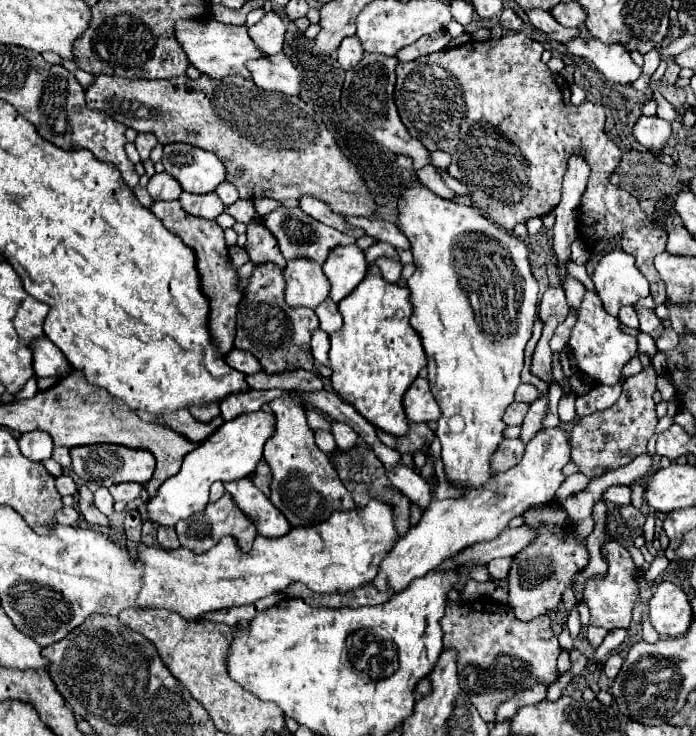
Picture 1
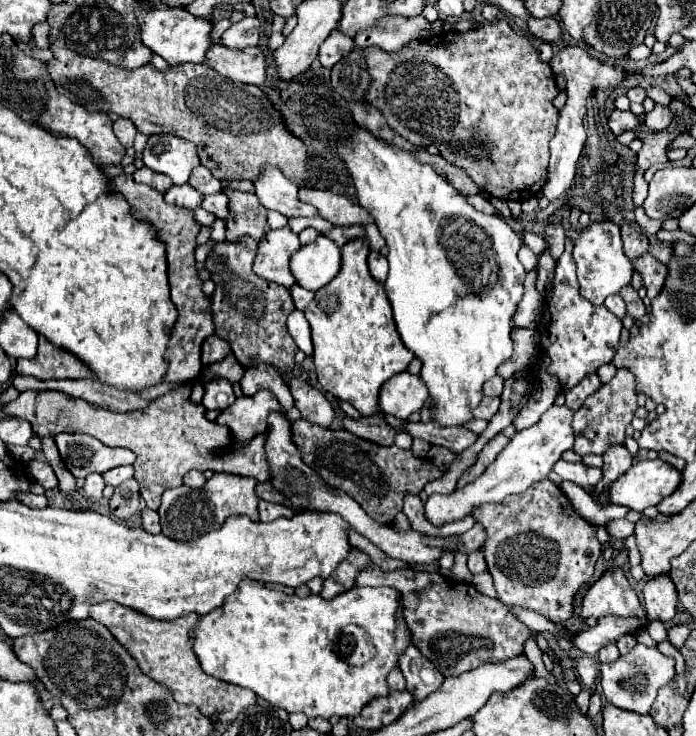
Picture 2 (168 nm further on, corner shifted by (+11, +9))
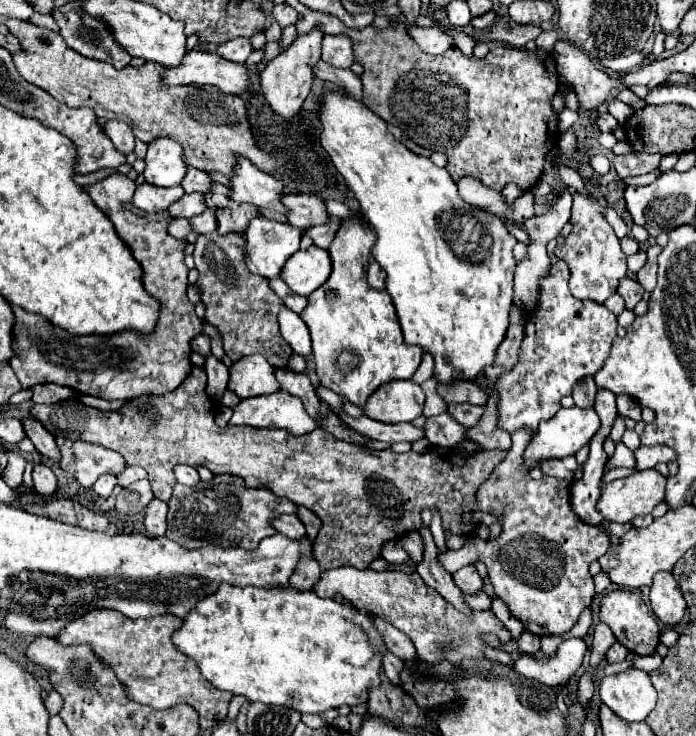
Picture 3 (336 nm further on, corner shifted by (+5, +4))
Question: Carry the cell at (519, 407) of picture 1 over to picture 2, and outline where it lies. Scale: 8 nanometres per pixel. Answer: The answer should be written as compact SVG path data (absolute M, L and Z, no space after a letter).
M484 397L480 401L480 405L472 411L472 415L474 415L474 419L486 419L486 421L490 421L494 417L494 413L498 411L498 407L500 407L500 399L498 397L492 397L492 399Z

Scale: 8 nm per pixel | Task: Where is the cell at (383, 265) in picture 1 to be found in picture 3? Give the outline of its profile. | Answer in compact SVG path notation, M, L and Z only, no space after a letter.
M372 260L370 266L368 266L368 284L370 284L372 288L380 290L380 288L384 288L384 280L386 280L384 270L380 268L380 264L378 264L376 260Z

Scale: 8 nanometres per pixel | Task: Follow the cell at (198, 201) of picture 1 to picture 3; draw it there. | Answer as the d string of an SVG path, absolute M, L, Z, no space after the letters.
M194 192L194 194L184 194L180 200L176 200L168 212L174 216L174 218L192 218L192 216L198 216L206 210L206 200L204 200L204 194L200 192Z

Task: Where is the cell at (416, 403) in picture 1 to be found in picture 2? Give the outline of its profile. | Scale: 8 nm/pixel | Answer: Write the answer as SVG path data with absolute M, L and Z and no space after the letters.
M408 371L390 377L380 387L380 411L386 415L394 415L398 419L408 419L414 411L420 411L428 401L428 389L418 375L410 375Z

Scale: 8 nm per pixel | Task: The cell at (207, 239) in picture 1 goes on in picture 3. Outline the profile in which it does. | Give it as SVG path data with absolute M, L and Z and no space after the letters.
M116 172L98 184L86 186L86 190L94 204L114 222L118 236L130 246L134 258L142 264L146 290L162 300L158 326L148 336L140 336L136 332L120 332L104 338L72 336L66 330L46 322L42 316L12 306L16 314L14 348L18 354L10 360L10 366L22 388L54 382L104 400L128 400L134 396L162 396L166 392L174 392L174 388L178 388L178 384L182 384L192 370L190 340L202 334L204 328L204 320L196 316L194 304L186 296L188 268L184 264L184 250L188 242L168 234L168 224L172 222L168 210L136 216L126 208L132 204L136 190L136 182L126 174Z

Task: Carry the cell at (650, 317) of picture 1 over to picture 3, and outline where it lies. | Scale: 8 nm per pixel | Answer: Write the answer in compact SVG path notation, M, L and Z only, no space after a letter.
M622 278L622 280L620 280L620 286L618 286L618 294L624 298L626 308L628 308L628 310L634 310L634 306L642 300L644 288L642 288L636 280Z

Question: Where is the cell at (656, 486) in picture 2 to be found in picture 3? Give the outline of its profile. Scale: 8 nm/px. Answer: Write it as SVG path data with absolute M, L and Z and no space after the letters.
M640 470L628 478L612 480L602 488L598 510L604 520L630 522L636 516L646 516L664 500L666 476L652 470Z

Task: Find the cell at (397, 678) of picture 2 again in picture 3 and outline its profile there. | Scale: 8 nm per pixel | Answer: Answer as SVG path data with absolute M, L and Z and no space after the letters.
M386 652L386 654L384 654L384 670L386 670L388 680L390 680L394 686L400 686L402 660L400 660L400 658L396 658L392 652Z

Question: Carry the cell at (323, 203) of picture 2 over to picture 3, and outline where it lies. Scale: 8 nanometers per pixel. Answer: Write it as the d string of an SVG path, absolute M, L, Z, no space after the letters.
M286 194L282 202L290 208L288 224L308 230L318 224L328 224L328 210L322 198L314 194Z

